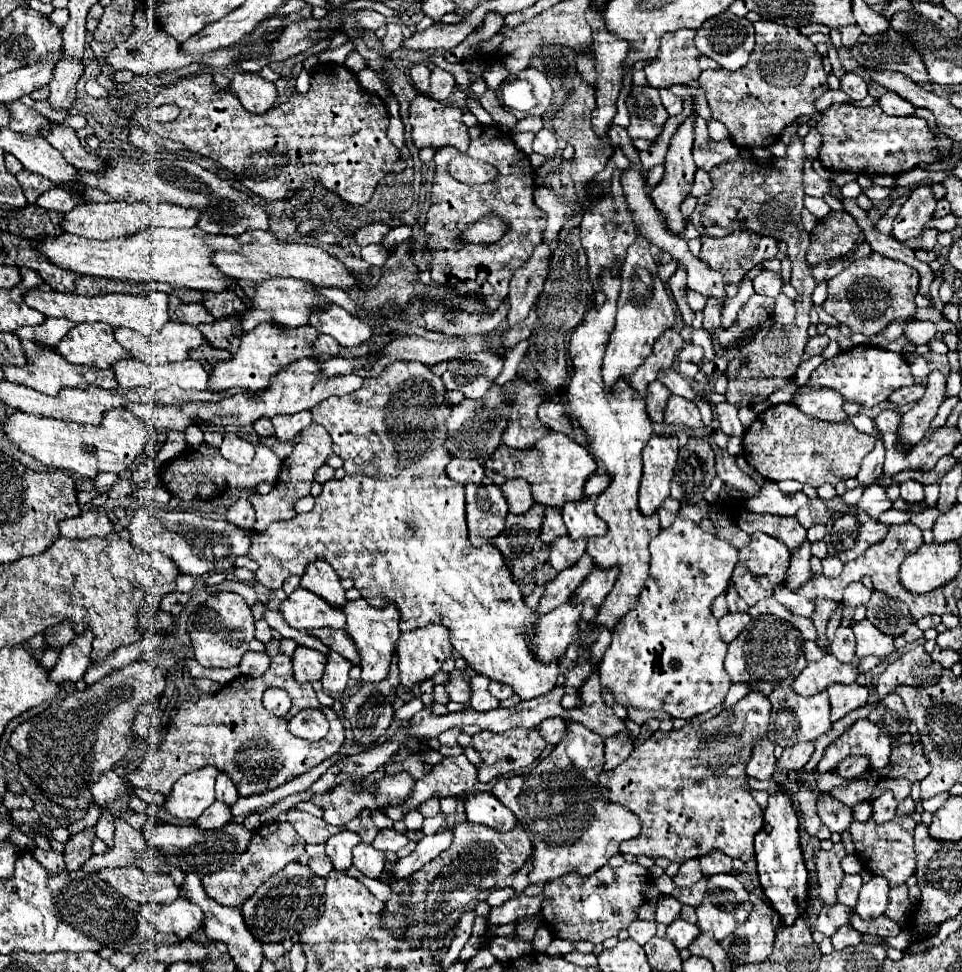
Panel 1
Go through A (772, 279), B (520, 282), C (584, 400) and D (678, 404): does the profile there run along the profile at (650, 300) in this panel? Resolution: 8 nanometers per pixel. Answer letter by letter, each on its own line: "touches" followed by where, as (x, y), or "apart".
A: apart
B: apart
C: touches (606, 344)
D: apart

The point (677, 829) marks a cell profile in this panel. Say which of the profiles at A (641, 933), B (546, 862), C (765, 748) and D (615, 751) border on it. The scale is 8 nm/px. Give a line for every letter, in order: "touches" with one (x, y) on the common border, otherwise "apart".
A: apart
B: touches (623, 808)
C: touches (751, 753)
D: touches (621, 763)

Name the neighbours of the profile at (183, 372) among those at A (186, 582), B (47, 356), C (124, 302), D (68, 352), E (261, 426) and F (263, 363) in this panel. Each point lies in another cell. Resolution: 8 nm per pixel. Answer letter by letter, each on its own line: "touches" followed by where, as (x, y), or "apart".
A: apart
B: touches (115, 377)
C: apart
D: touches (119, 361)
E: apart
F: touches (209, 381)

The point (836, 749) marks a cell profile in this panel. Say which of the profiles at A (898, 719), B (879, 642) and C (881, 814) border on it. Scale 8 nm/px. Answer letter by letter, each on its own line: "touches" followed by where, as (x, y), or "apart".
A: touches (881, 729)
B: apart
C: apart

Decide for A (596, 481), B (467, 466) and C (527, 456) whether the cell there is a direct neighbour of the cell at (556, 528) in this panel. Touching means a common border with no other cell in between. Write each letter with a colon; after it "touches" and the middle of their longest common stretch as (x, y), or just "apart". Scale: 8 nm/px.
A: apart
B: apart
C: touches (552, 508)

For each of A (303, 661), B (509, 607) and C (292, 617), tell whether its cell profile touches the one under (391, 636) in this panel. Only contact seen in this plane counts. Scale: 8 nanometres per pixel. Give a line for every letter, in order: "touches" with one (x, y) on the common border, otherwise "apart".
A: apart
B: touches (385, 607)
C: touches (345, 618)

